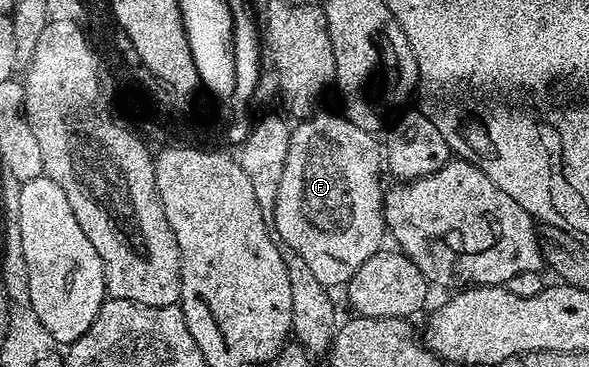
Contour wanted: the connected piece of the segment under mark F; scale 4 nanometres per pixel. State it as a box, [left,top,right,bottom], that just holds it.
[274,113,386,289]

